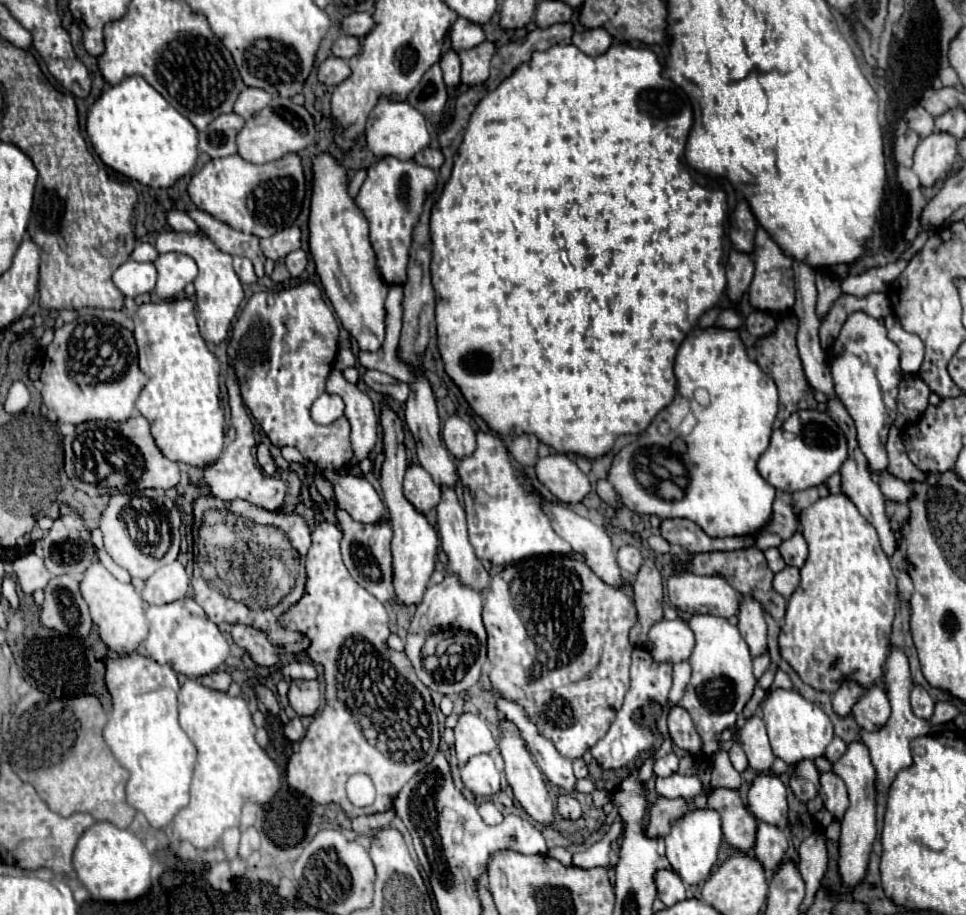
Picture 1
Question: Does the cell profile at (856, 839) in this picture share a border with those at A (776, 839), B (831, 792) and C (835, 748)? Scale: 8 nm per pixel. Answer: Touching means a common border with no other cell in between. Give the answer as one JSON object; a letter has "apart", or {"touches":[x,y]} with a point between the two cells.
{"A":"apart","B":{"touches":[845,786]},"C":{"touches":[842,755]}}

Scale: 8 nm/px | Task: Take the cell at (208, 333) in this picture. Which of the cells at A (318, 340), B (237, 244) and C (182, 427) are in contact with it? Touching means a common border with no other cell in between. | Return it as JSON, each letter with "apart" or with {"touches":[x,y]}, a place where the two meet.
{"A":{"touches":[235,318]},"B":{"touches":[214,242]},"C":{"touches":[198,326]}}

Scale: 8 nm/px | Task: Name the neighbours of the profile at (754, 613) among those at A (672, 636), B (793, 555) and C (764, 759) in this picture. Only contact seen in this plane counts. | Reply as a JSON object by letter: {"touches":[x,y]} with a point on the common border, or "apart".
{"A":"apart","B":"apart","C":"apart"}

